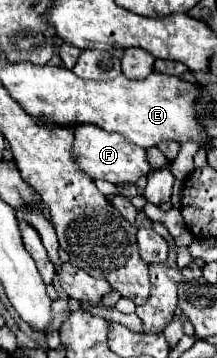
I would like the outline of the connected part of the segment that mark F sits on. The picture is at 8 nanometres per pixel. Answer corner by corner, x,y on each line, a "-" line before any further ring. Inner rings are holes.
76,126
74,128
74,158
78,166
92,178
92,180
108,180
112,184
134,184
140,176
150,172
150,162
146,158
146,150
134,146
124,140
122,134
106,132
98,126

